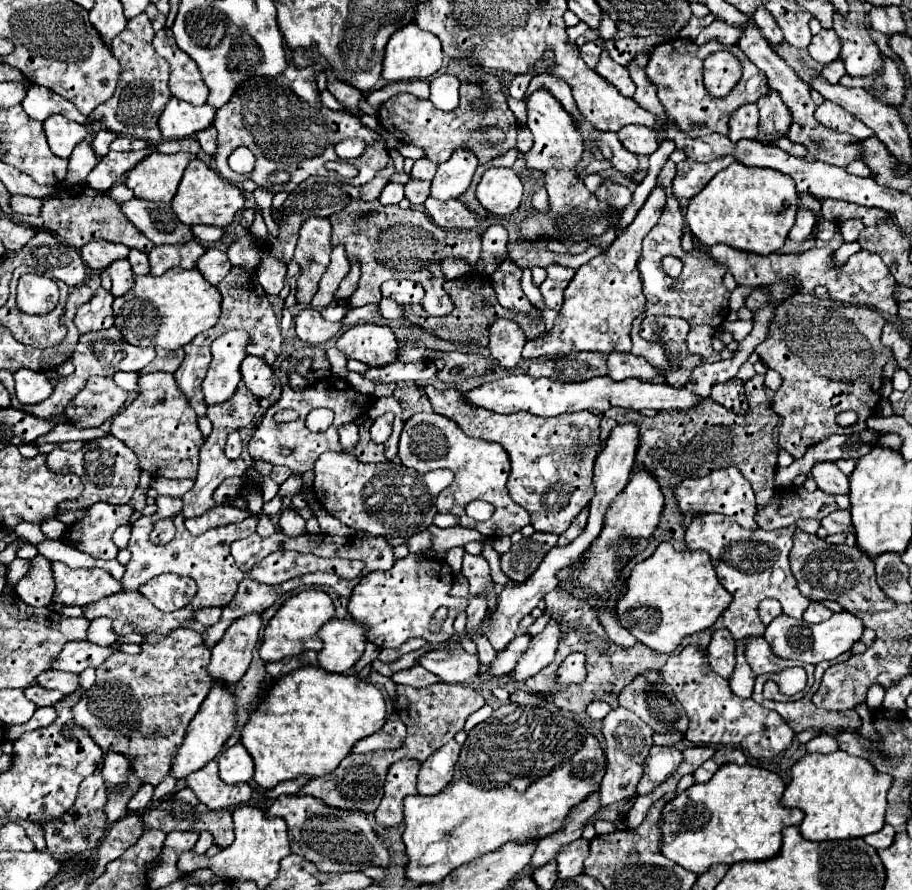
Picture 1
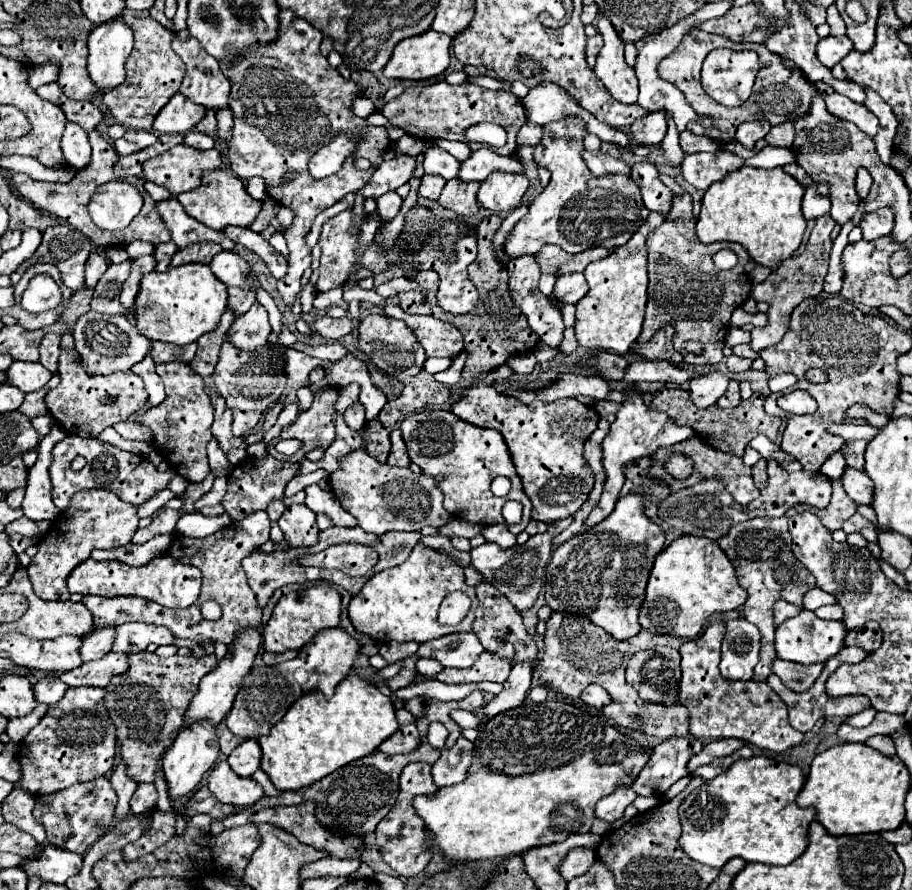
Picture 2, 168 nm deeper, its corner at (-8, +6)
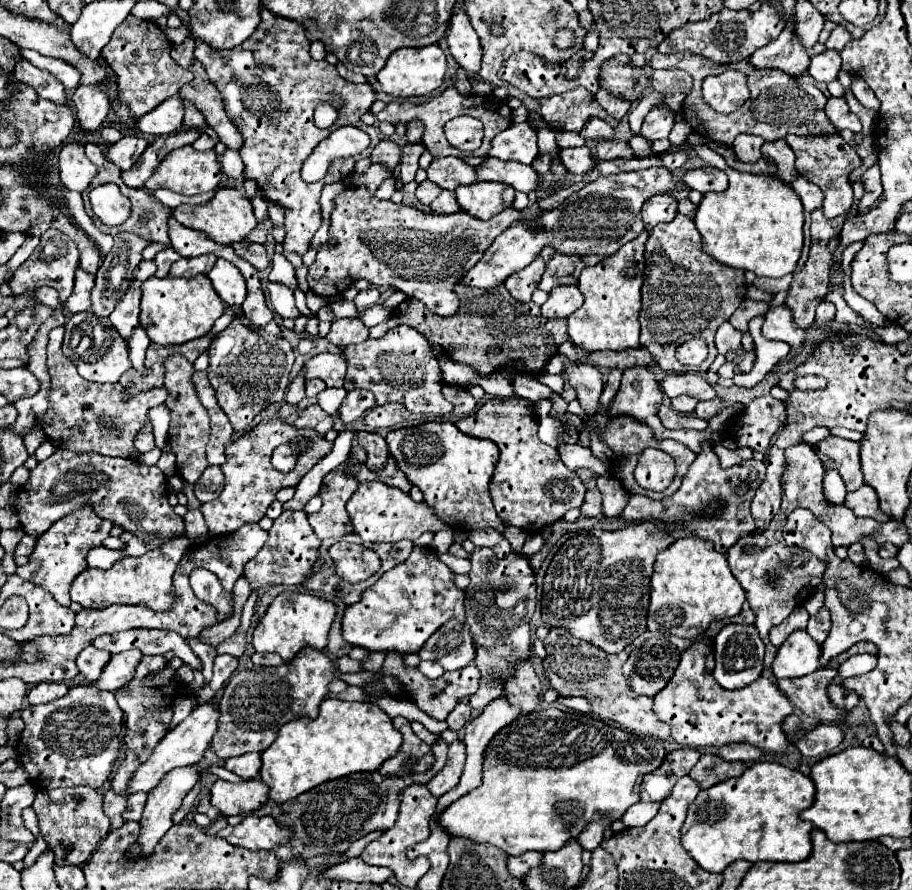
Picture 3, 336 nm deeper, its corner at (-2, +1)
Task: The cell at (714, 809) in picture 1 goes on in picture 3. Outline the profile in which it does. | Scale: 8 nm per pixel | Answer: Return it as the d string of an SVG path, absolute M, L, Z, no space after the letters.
M755 762L751 768L747 768L743 772L743 776L739 778L731 778L727 782L719 782L719 786L711 786L707 790L701 790L697 800L691 804L689 808L689 814L687 814L687 820L681 828L681 840L683 840L683 846L687 848L687 852L695 858L695 862L707 870L707 872L723 872L731 862L735 860L749 860L749 862L759 862L759 860L769 860L769 862L799 862L799 860L805 860L809 858L811 854L811 830L813 830L813 824L811 822L805 822L799 818L801 810L807 810L815 800L815 784L809 776L801 774L799 770L791 770L791 768L785 768L781 764L773 764L773 762Z

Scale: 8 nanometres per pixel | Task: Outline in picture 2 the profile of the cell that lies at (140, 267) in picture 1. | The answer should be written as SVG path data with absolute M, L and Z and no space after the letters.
M171 241L169 243L157 243L155 245L155 253L153 253L153 257L155 257L155 261L157 261L157 271L167 271L167 267L169 267L169 261L171 261L171 257L173 257L173 253L177 251L177 245L173 245Z

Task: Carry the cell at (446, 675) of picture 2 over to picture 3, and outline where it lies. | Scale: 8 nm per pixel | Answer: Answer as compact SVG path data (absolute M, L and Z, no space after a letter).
M391 652L387 654L385 662L383 662L383 668L381 672L377 672L379 678L385 678L385 676L393 676L401 682L403 686L403 696L411 702L415 702L425 714L429 714L431 718L435 720L445 720L451 710L457 706L457 702L463 698L463 696L471 696L477 692L479 688L479 670L475 664L469 664L465 666L463 670L457 670L457 672L445 672L441 678L437 680L429 680L425 678L417 668L411 668L411 666L405 666L403 662L403 656L397 654L397 652Z

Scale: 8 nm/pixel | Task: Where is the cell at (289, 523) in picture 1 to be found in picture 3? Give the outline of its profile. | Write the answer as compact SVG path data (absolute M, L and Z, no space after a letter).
M285 510L273 522L273 528L269 530L269 538L263 544L263 548L257 552L255 558L251 558L245 564L243 576L249 580L251 590L261 590L263 586L269 586L269 584L285 584L285 586L301 584L309 578L309 574L319 558L319 546L321 546L321 540L311 530L311 526L307 522L307 514Z

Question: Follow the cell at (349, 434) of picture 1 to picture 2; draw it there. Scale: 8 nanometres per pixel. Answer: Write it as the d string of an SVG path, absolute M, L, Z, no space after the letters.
M353 403L351 407L347 407L343 417L353 431L361 431L365 427L365 409L361 403Z

